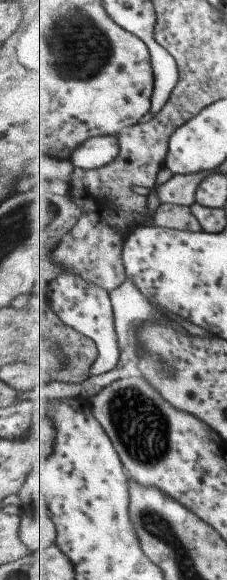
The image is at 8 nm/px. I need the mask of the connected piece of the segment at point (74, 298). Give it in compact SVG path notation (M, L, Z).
M69 271L61 273L57 279L50 278L47 285L46 293L38 291L30 293L28 296L45 294L53 305L53 311L61 317L63 323L67 323L69 327L73 327L98 345L98 359L92 365L91 375L99 377L113 371L119 363L120 351L119 343L117 343L117 333L115 333L115 315L113 315L113 305L111 305L111 299L109 299L109 291L104 287L87 283L83 277L79 277L75 273L69 273Z

